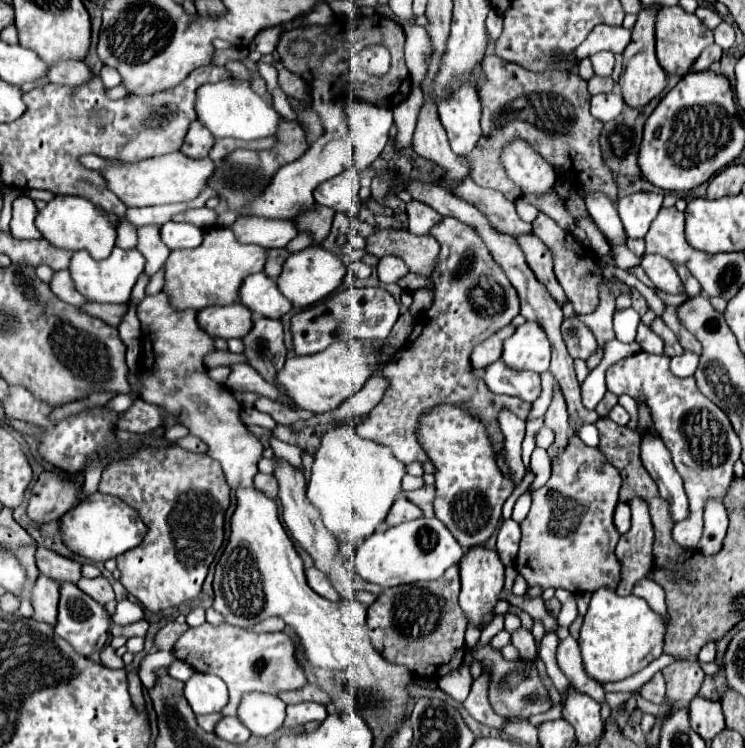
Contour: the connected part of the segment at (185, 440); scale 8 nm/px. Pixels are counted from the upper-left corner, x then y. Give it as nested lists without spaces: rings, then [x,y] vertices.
[[[187,435],[187,437],[181,437],[175,441],[179,447],[187,449],[187,451],[195,451],[195,453],[205,453],[205,443],[201,439],[197,439],[195,435]]]

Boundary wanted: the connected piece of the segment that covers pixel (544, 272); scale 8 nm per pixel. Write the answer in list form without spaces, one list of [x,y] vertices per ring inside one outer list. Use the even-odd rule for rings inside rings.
[[[533,231],[525,233],[525,235],[519,235],[517,237],[517,243],[519,247],[523,249],[525,253],[525,259],[527,259],[527,265],[531,267],[531,271],[537,275],[537,279],[549,289],[549,293],[555,297],[555,301],[559,305],[565,303],[565,293],[563,289],[559,287],[557,279],[555,279],[555,273],[553,273],[553,259],[551,259],[551,251],[545,247],[545,243],[541,243],[541,239],[537,239],[533,235]]]

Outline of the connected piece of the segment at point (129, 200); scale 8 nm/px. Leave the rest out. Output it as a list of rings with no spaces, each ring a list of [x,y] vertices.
[[[181,151],[151,157],[147,161],[137,161],[129,165],[113,165],[97,155],[83,155],[79,163],[87,169],[99,169],[107,179],[109,189],[127,205],[127,207],[147,207],[147,205],[169,205],[169,203],[185,203],[199,197],[199,193],[207,187],[215,165],[207,159],[189,159]]]

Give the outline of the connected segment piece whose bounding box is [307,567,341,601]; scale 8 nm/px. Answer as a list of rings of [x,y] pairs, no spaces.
[[[317,567],[307,569],[307,583],[309,583],[309,587],[311,587],[315,593],[319,593],[321,597],[325,597],[325,599],[329,599],[329,601],[341,601],[341,595],[337,595],[337,589],[329,583],[327,575],[325,575],[323,571],[319,571]]]

